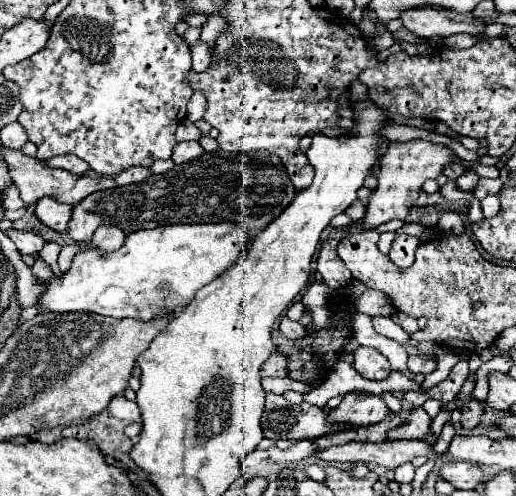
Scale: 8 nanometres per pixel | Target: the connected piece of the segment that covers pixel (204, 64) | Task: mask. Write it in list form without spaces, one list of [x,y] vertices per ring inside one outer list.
[[[198,42],[198,44],[194,44],[190,48],[190,52],[192,52],[192,68],[194,70],[202,72],[202,70],[206,70],[210,66],[210,46],[208,44]]]

